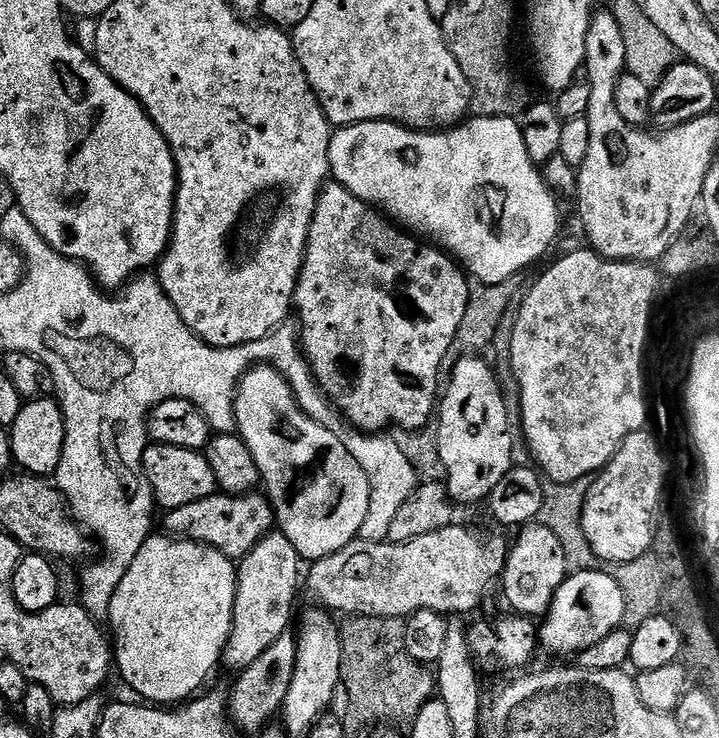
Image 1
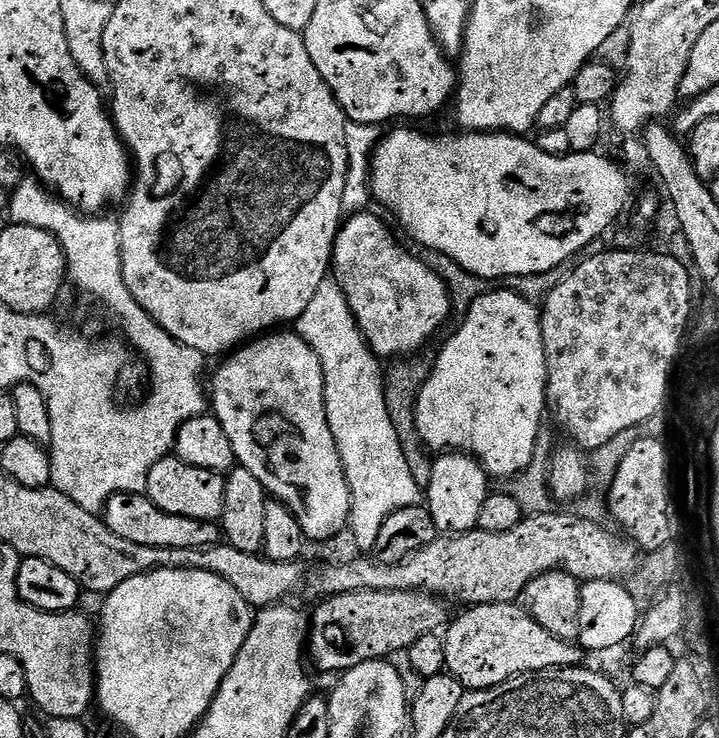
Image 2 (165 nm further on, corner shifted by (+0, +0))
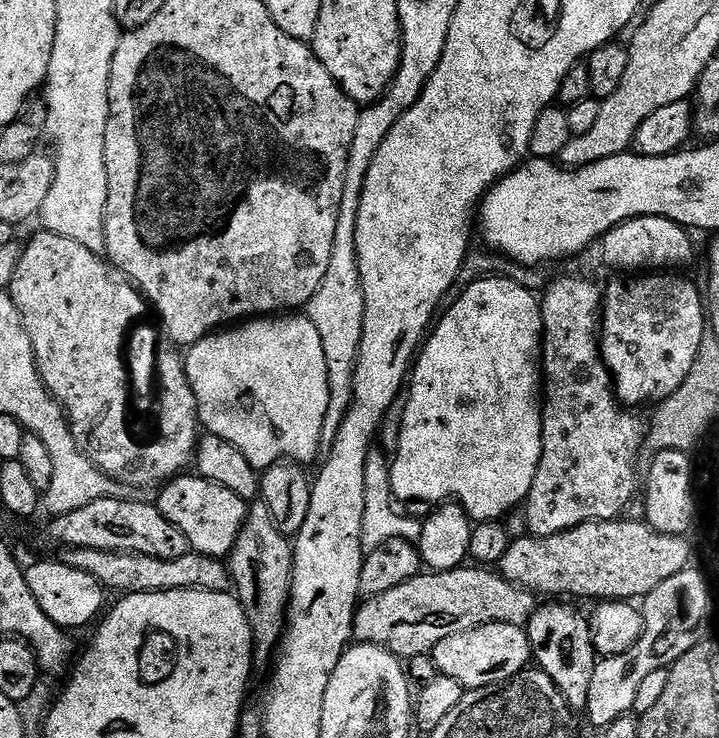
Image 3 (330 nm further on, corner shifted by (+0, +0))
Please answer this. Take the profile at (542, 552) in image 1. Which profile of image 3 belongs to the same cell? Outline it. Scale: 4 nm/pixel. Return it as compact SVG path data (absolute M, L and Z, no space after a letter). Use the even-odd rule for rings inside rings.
M544 602L537 607L536 613L529 618L526 631L529 646L532 648L535 667L545 672L558 686L558 690L566 698L569 708L584 710L588 707L590 694L590 678L594 678L594 670L598 663L596 647L592 641L590 620L568 602Z

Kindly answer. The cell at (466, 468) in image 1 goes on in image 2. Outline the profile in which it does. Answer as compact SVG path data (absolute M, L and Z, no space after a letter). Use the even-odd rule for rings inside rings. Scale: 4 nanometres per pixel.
M448 450L437 456L432 460L430 484L426 491L426 507L434 518L437 533L459 534L473 531L478 525L483 504L490 495L490 477L479 460L466 452Z

